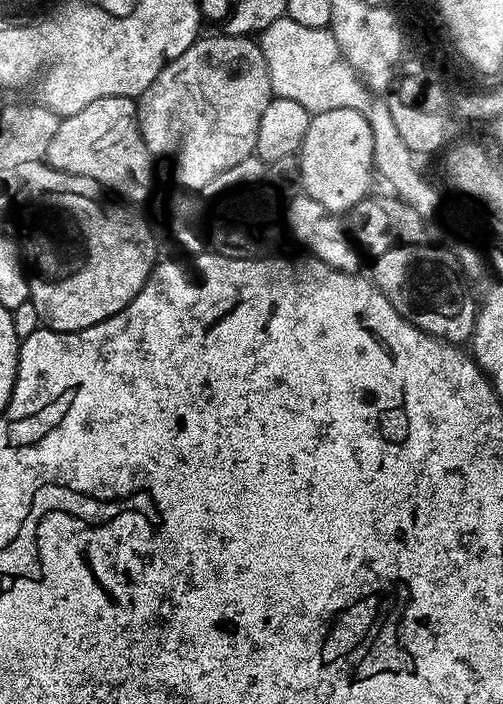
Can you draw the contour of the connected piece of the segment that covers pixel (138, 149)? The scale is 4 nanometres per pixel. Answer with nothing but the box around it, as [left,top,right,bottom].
[54,96,154,201]

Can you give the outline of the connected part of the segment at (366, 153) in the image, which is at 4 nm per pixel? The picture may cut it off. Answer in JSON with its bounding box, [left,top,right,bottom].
[314,108,378,210]

